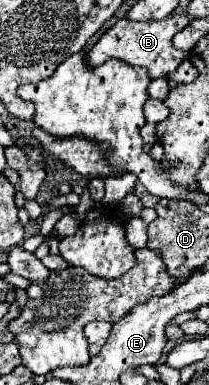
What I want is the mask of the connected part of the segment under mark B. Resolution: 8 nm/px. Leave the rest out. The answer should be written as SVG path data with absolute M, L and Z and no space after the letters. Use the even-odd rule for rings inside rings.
M167 16L165 20L153 20L153 22L127 22L127 20L119 20L115 26L111 26L101 38L99 42L87 52L87 68L95 68L103 62L107 62L109 58L117 58L129 66L141 66L147 68L149 78L163 78L171 72L177 70L179 62L183 62L189 54L175 50L171 38L183 30L189 24L187 16Z

